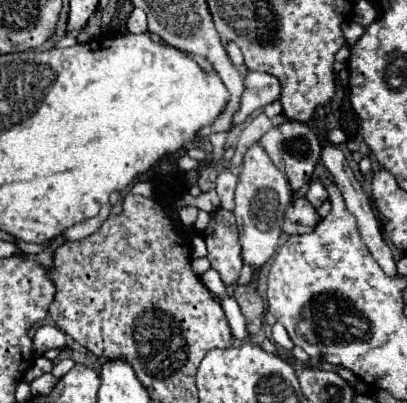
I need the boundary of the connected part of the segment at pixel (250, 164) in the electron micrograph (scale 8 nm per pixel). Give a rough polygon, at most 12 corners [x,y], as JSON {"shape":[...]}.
{"shape":[[258,143],[244,155],[234,215],[254,271],[274,255],[292,189]]}

